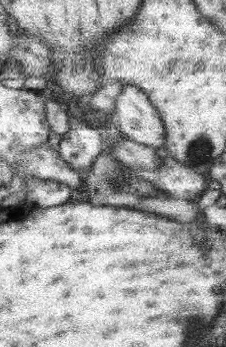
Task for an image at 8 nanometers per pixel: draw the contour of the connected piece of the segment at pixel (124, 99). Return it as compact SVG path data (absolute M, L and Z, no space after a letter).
M123 84L115 101L115 134L151 146L166 148L166 124L160 110L136 85Z

